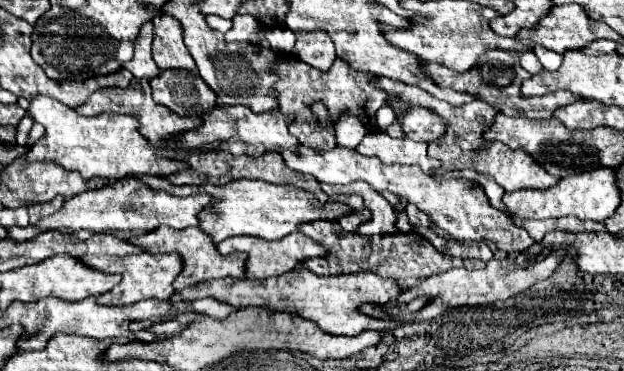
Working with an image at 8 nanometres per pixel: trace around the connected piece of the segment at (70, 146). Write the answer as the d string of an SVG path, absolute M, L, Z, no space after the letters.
M35 95L29 107L29 115L45 127L45 137L41 137L29 151L27 161L55 161L69 171L79 171L85 179L103 177L103 179L125 179L137 175L173 175L189 167L185 161L167 159L157 153L157 147L151 145L141 133L139 123L133 115L123 113L105 113L97 117L77 115L75 109L59 103L57 99Z

